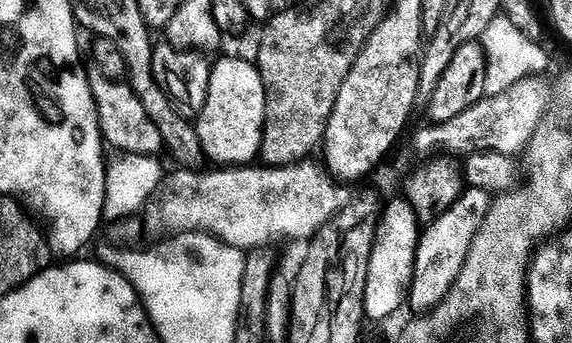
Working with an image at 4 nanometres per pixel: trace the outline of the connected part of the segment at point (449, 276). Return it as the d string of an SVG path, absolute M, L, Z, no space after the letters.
M467 188L454 207L423 232L420 245L416 249L415 271L408 292L408 307L414 313L432 310L453 289L493 200L491 192Z

